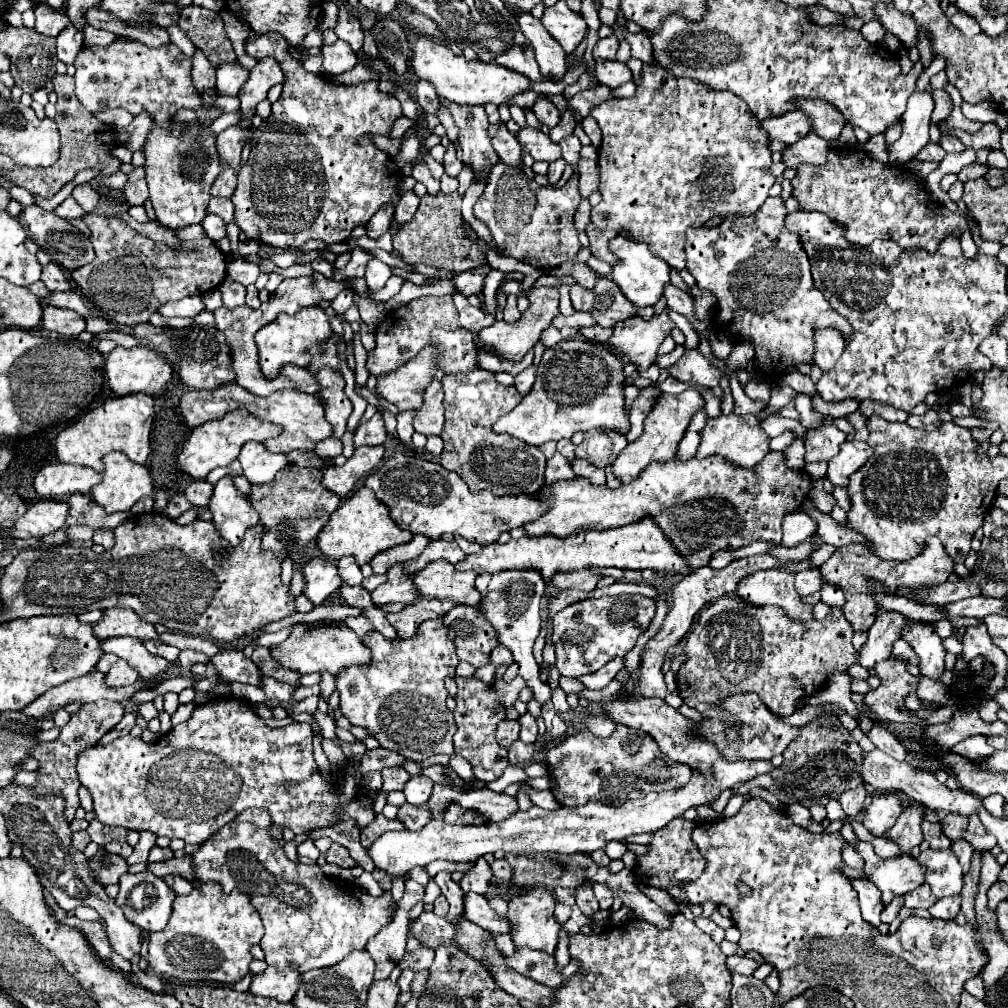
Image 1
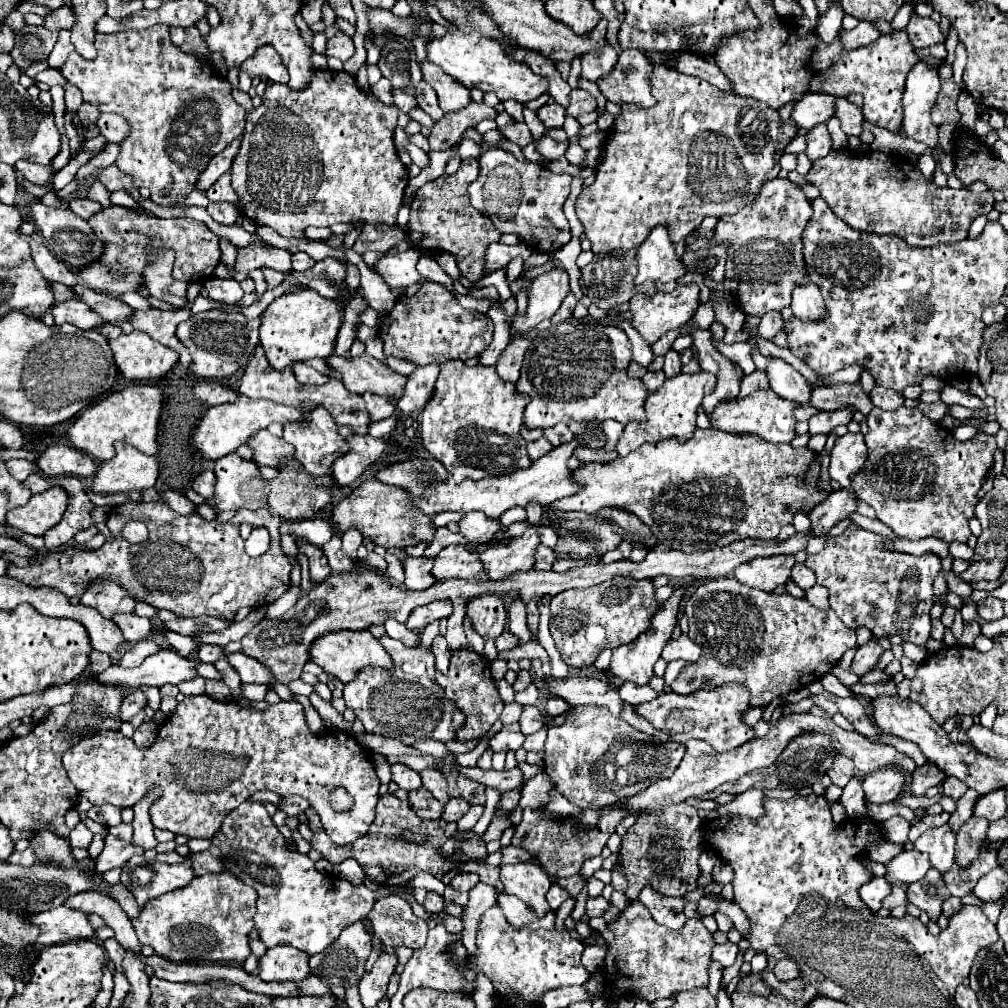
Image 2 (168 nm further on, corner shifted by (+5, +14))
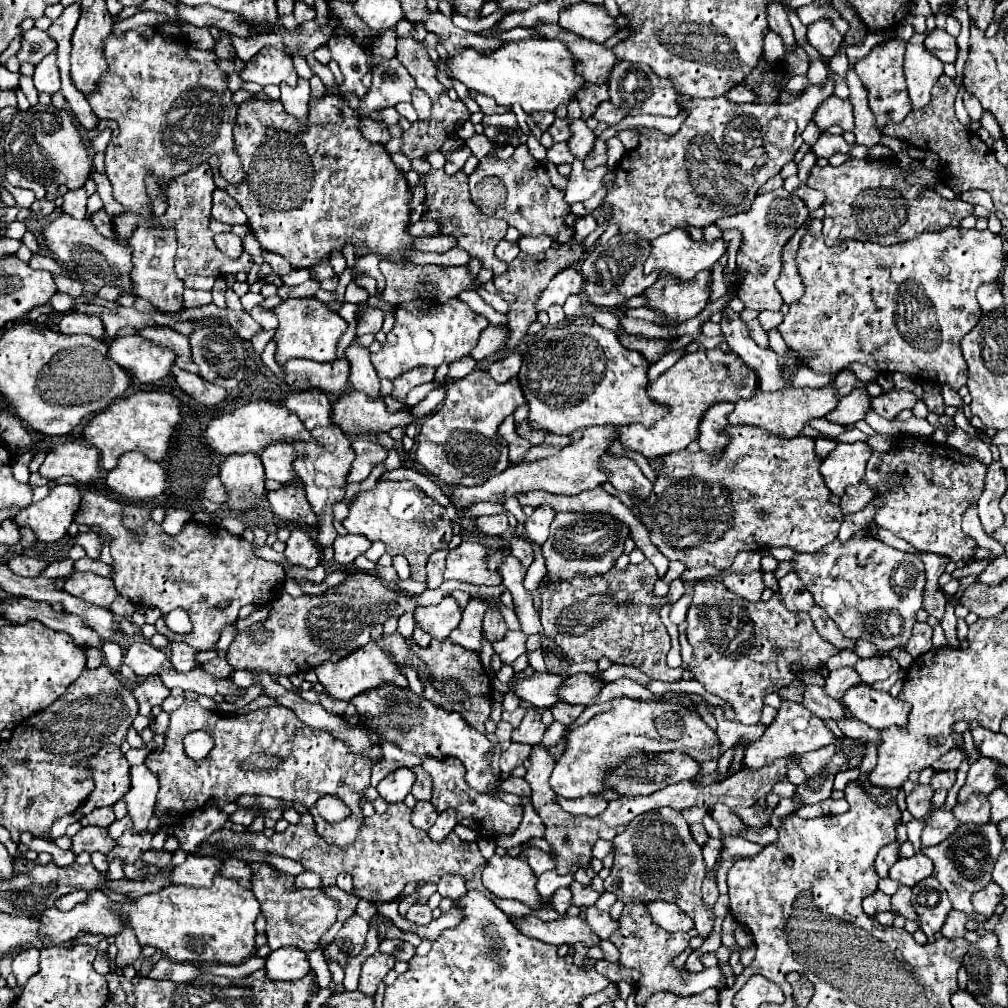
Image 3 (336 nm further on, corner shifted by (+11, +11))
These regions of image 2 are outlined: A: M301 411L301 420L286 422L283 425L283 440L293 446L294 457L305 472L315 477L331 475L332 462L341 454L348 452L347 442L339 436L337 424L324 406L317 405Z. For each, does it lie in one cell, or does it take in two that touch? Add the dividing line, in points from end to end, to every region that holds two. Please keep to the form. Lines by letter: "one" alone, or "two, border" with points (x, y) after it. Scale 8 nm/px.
A: one

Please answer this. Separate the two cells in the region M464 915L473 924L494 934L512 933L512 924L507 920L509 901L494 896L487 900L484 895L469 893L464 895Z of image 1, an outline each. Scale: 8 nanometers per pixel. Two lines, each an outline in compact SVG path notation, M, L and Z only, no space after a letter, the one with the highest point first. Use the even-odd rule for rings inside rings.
M469 893L464 895L464 915L473 924L485 928L494 934L512 933L512 924L507 917L500 917L491 906L488 905L484 895Z
M494 896L487 900L488 905L493 908L496 913L499 913L500 917L507 917L507 911L509 906L509 901L505 900L502 897Z

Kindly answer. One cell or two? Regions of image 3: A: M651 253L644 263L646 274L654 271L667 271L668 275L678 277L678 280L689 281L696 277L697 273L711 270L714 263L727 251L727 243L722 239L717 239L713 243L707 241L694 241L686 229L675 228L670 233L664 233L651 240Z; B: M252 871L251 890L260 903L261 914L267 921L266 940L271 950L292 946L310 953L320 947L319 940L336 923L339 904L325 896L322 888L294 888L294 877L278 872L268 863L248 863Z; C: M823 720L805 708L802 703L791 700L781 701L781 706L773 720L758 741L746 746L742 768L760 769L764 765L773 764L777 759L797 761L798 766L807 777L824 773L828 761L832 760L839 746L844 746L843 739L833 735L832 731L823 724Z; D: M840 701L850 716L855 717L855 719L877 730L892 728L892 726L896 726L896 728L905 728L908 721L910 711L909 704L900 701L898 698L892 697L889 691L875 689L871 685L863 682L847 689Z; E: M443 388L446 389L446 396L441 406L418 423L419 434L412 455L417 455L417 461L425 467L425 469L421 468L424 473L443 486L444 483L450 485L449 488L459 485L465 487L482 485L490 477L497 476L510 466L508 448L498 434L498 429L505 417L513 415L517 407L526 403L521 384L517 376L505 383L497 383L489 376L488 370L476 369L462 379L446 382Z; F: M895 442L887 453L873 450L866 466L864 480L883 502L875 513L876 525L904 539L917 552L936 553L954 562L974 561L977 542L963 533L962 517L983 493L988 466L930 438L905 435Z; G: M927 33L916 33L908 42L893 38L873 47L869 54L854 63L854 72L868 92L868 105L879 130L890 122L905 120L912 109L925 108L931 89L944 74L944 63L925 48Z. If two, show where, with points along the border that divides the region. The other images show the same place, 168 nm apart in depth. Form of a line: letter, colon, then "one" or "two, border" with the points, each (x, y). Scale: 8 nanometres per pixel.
A: one
B: one
C: two, border (837, 747), (833, 743), (825, 744), (814, 750), (804, 752), (797, 760)
D: one
E: one
F: one
G: two, border (907, 42), (903, 56), (903, 76), (912, 108)

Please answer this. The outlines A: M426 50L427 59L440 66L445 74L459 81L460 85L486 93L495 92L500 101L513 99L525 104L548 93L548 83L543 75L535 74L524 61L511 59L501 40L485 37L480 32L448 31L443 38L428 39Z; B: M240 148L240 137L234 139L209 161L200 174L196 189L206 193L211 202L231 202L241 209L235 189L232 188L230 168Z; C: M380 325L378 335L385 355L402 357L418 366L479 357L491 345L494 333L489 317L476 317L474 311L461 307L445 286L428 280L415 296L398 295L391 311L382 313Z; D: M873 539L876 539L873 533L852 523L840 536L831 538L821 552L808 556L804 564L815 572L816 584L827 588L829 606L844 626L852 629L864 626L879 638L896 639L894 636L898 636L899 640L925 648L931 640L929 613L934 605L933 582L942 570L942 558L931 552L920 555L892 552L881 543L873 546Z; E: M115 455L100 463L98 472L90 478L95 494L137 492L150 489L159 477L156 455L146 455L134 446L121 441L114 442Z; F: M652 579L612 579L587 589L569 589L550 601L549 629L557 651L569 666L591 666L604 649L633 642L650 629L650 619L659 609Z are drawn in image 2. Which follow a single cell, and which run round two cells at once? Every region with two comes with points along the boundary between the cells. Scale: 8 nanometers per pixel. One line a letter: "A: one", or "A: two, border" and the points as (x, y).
A: one
B: two, border (229, 171), (227, 170), (206, 192)
C: one
D: one
E: one
F: one

